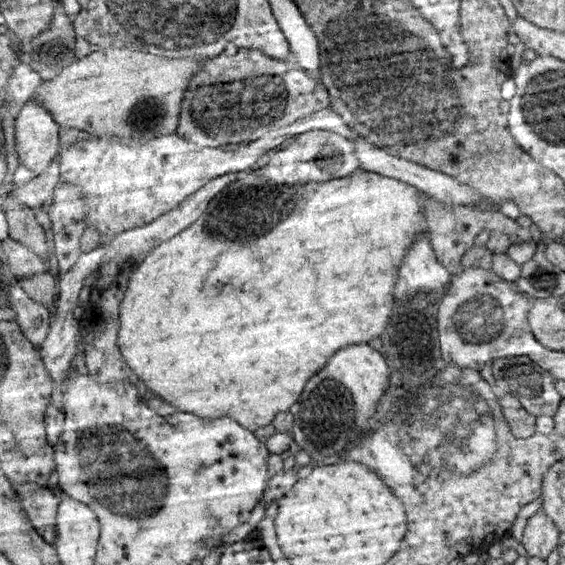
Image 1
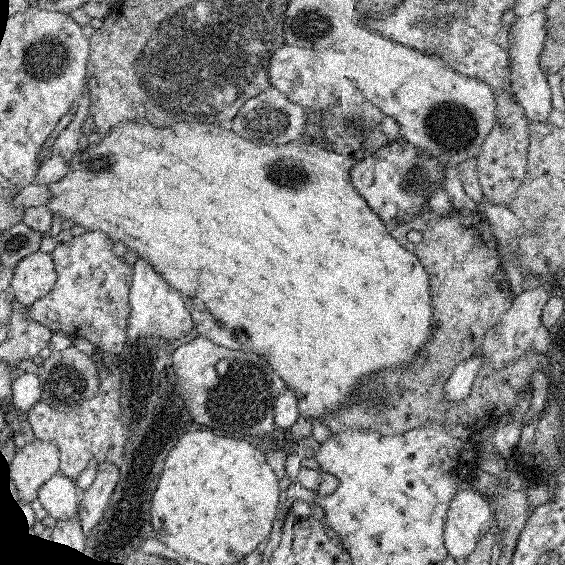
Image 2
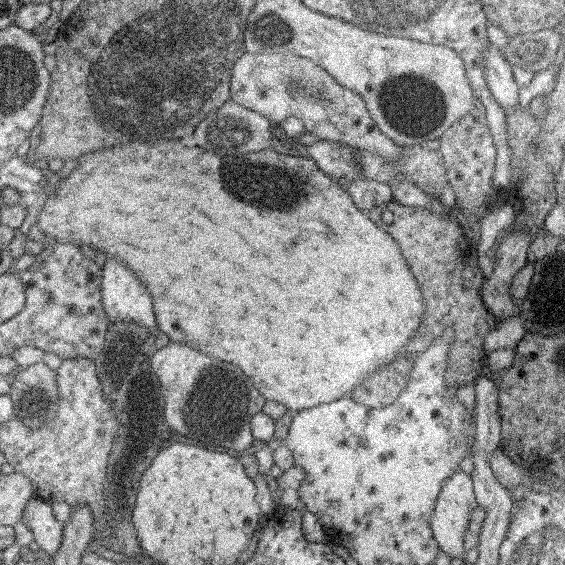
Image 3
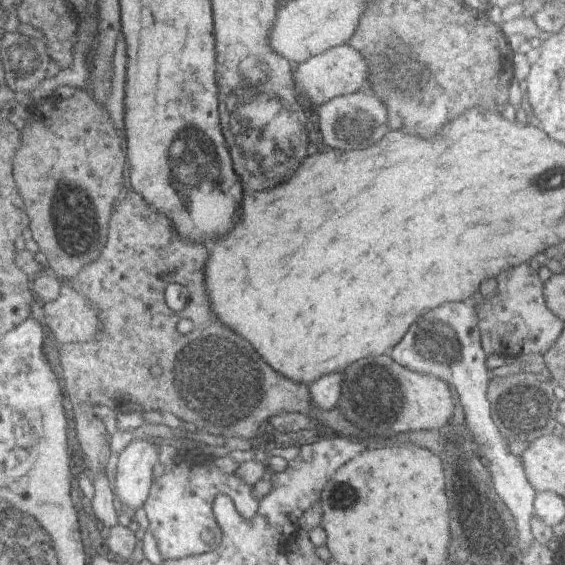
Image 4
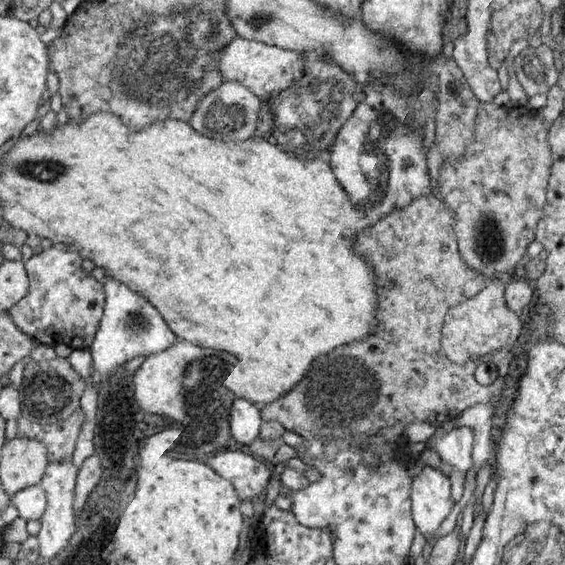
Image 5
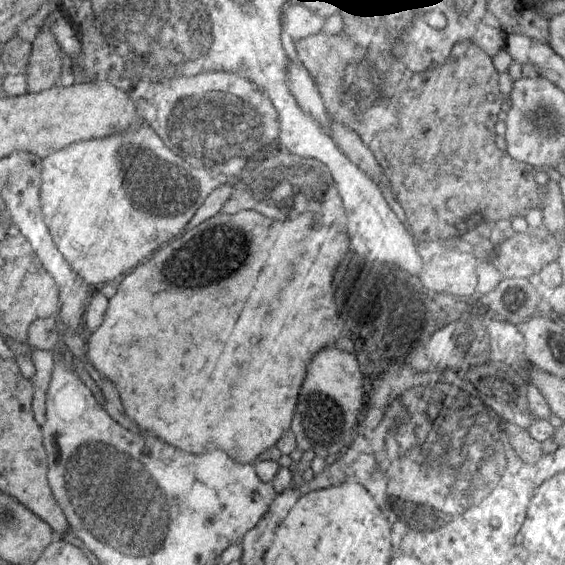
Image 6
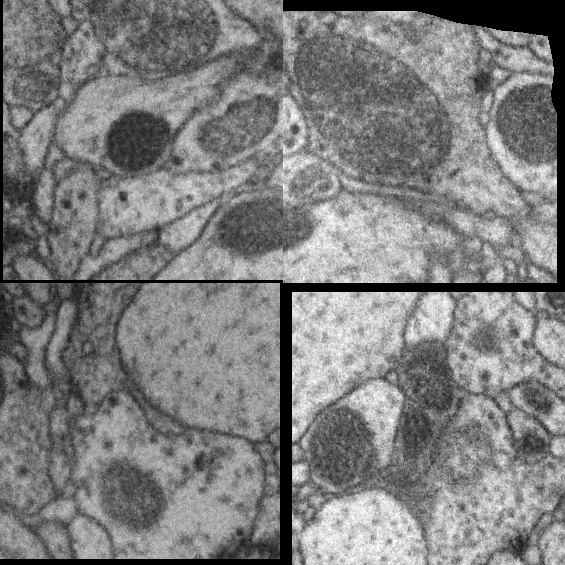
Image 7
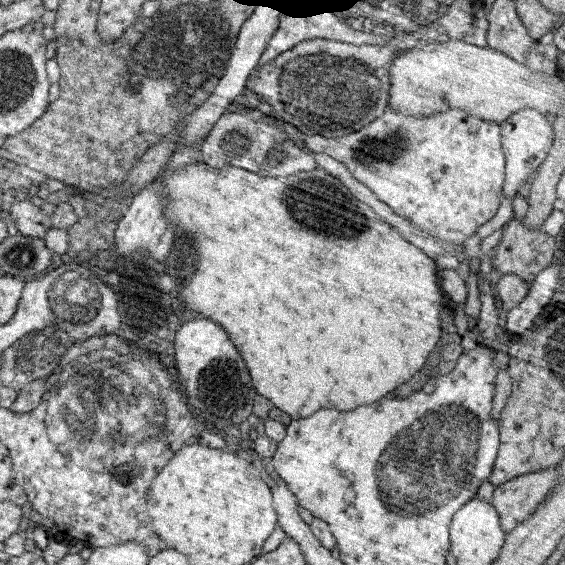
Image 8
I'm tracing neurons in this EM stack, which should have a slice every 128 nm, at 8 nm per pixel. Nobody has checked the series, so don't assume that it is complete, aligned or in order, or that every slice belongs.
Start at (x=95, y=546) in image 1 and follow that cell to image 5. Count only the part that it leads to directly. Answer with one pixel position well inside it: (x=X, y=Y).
(x=430, y=503)

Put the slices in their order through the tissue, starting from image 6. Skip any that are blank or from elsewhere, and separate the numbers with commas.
6, 8, 1, 7, 3, 2, 5, 4

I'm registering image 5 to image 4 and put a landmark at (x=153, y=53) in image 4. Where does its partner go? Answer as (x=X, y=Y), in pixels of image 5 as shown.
(x=419, y=40)

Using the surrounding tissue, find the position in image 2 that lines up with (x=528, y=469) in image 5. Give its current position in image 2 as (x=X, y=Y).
(x=556, y=486)

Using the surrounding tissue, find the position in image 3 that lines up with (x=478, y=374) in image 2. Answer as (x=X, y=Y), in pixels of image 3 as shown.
(x=452, y=349)

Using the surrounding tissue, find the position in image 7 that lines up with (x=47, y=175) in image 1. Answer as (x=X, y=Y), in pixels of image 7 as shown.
(x=41, y=206)

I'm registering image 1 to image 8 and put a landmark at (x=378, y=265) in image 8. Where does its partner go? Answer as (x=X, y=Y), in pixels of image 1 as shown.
(x=176, y=276)

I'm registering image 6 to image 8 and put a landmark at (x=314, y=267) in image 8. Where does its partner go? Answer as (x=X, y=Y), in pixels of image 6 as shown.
(x=233, y=305)

